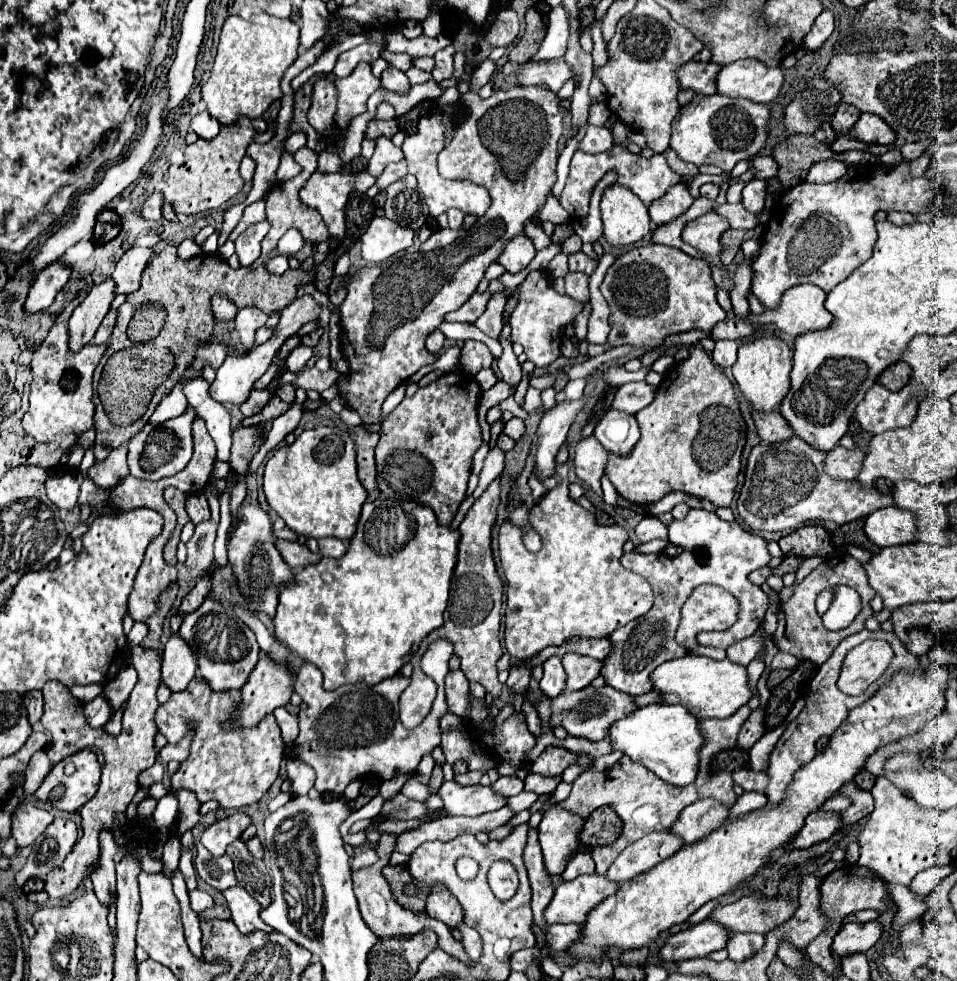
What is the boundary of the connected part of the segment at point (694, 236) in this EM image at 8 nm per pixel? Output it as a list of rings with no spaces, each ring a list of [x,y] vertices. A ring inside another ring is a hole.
[[[716,212],[704,214],[692,222],[688,222],[682,230],[682,240],[694,246],[698,252],[708,254],[708,256],[718,256],[722,252],[722,234],[730,228],[722,216]]]

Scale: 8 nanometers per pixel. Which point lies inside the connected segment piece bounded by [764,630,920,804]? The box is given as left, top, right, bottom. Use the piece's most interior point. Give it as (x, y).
(826, 708)

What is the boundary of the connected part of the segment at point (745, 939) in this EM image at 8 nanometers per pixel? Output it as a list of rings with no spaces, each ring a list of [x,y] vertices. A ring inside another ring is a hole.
[[[732,934],[728,940],[728,956],[734,962],[746,960],[764,946],[764,934]]]

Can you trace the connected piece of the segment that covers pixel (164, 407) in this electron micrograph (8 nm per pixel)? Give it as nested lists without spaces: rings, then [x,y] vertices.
[[[182,379],[173,390],[165,396],[153,415],[149,418],[148,422],[159,426],[166,420],[180,416],[188,406],[188,402],[182,388],[184,384],[190,380]]]

